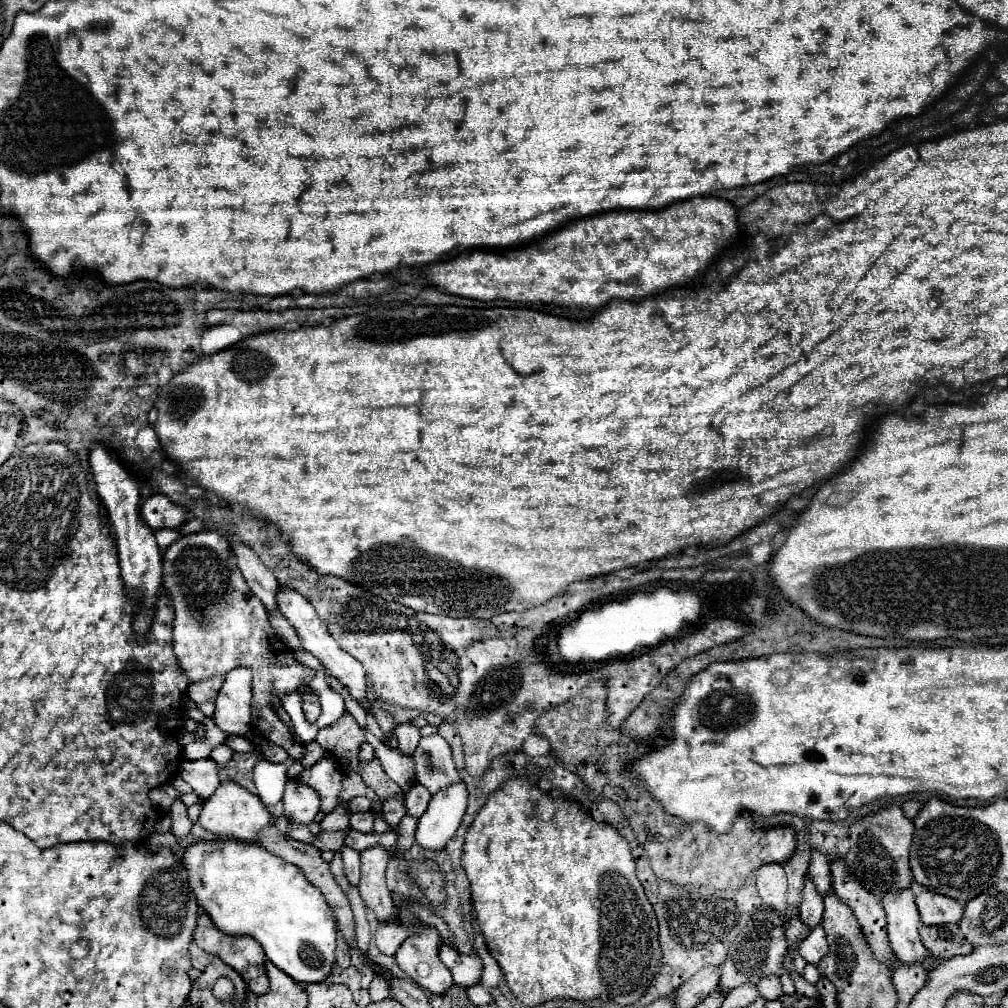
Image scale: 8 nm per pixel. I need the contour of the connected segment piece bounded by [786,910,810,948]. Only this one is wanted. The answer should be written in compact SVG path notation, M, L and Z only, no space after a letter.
M799 910L795 912L795 916L789 920L790 926L786 930L787 943L789 948L792 948L799 942L804 940L810 933L810 929L801 922L799 918Z

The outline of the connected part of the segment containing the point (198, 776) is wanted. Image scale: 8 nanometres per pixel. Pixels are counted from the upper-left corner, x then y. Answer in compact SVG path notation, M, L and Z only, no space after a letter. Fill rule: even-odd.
M195 760L181 762L179 776L195 790L201 800L207 800L219 786L217 764L213 760Z

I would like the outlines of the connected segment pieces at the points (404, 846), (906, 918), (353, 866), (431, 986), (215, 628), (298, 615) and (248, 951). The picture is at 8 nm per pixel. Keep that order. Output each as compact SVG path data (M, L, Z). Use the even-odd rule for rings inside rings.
M403 816L403 820L397 826L397 848L395 848L393 856L403 858L405 852L413 846L413 842L415 842L415 828L417 828L417 818Z
M913 888L901 894L887 894L883 898L883 908L887 912L887 932L893 952L903 964L923 964L927 950L919 940L919 912L915 906Z
M343 846L341 856L343 856L343 864L345 864L345 876L353 882L353 886L357 886L359 884L359 852Z
M403 902L397 910L399 910L399 922L401 922L403 926L409 926L411 932L413 932L409 938L405 938L405 942L401 944L401 948L399 948L397 954L395 954L399 968L401 968L411 980L415 980L419 986L431 990L433 994L445 994L445 990L447 990L449 986L453 986L453 978L451 978L451 972L445 970L445 966L441 964L441 960L439 960L439 956L437 956L439 946L441 946L441 936L439 936L437 928L423 924L423 922L411 912L411 906L409 906L407 902Z
M201 530L195 534L181 536L167 548L167 576L163 576L163 588L169 592L175 620L173 620L173 650L179 658L181 672L189 678L189 684L223 676L235 668L249 668L253 672L253 698L251 698L251 726L261 732L267 740L287 748L291 756L299 756L299 744L293 740L291 728L279 718L277 706L285 694L297 692L301 686L309 684L309 674L313 670L301 664L295 658L295 652L289 650L273 632L267 610L263 602L249 590L241 570L237 570L237 560L233 558L233 548L225 536L211 530Z
M279 586L277 602L279 602L281 614L283 614L283 616L289 620L289 624L297 630L303 648L305 648L307 652L311 652L315 658L319 658L319 660L327 666L327 670L329 670L343 686L349 688L351 696L353 696L355 700L361 700L361 702L363 702L363 708L371 712L371 704L369 704L369 700L367 700L367 680L365 680L365 670L363 670L363 666L361 666L353 656L349 656L345 650L341 650L341 648L337 646L337 642L331 638L327 626L317 618L315 608L313 608L299 592L289 590L289 588L285 588L285 586Z
M201 916L193 934L197 946L209 954L219 956L225 964L235 968L247 982L249 992L255 996L269 992L269 978L265 976L265 952L253 938L233 938L211 926L207 916Z

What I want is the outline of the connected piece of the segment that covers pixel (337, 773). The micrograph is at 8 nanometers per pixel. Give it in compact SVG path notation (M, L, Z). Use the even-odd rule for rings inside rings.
M325 754L311 768L305 768L297 780L313 786L313 790L321 796L323 814L333 812L341 804L339 798L343 792L343 772L339 768L339 762L331 754Z

